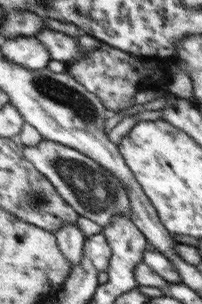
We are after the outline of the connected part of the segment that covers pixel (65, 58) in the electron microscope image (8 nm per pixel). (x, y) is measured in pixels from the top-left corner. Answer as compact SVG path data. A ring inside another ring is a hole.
M44 28L42 33L36 33L33 36L42 42L51 60L62 61L66 66L85 62L84 57L87 57L87 52L86 55L78 52L78 42L73 36L52 31L49 28Z

